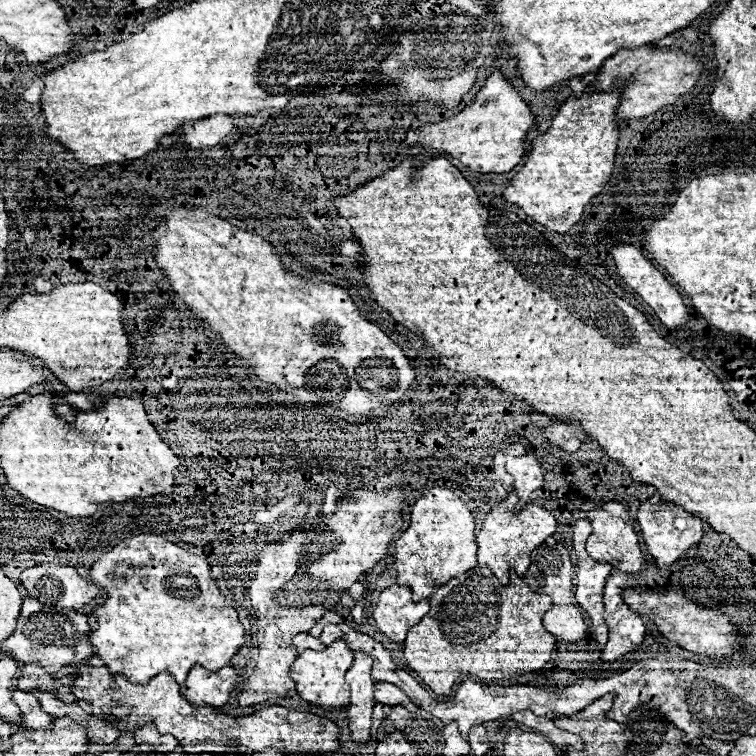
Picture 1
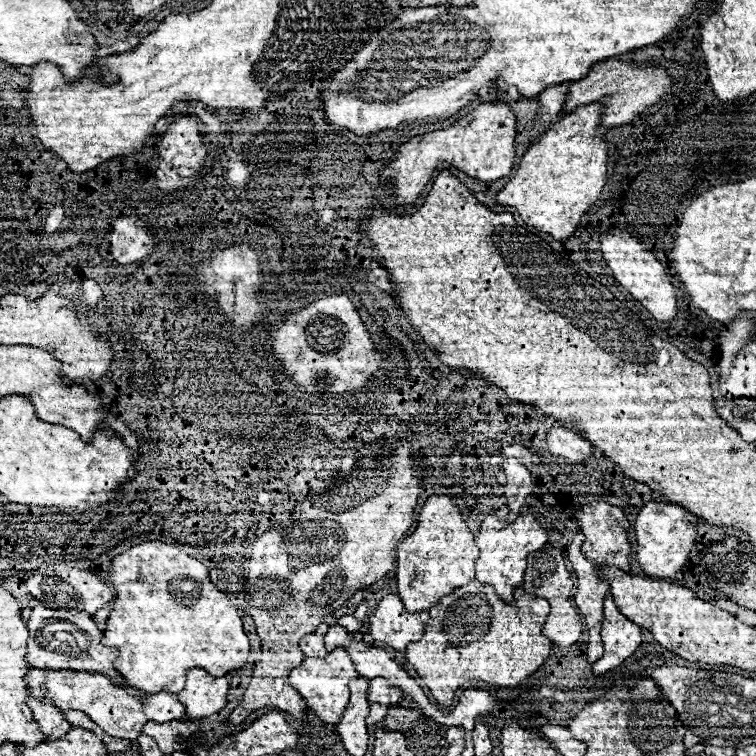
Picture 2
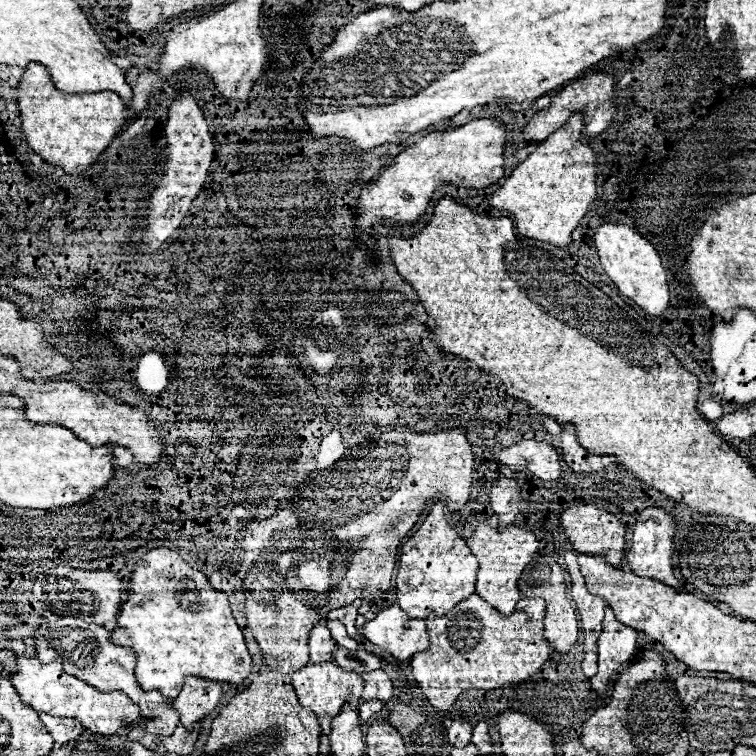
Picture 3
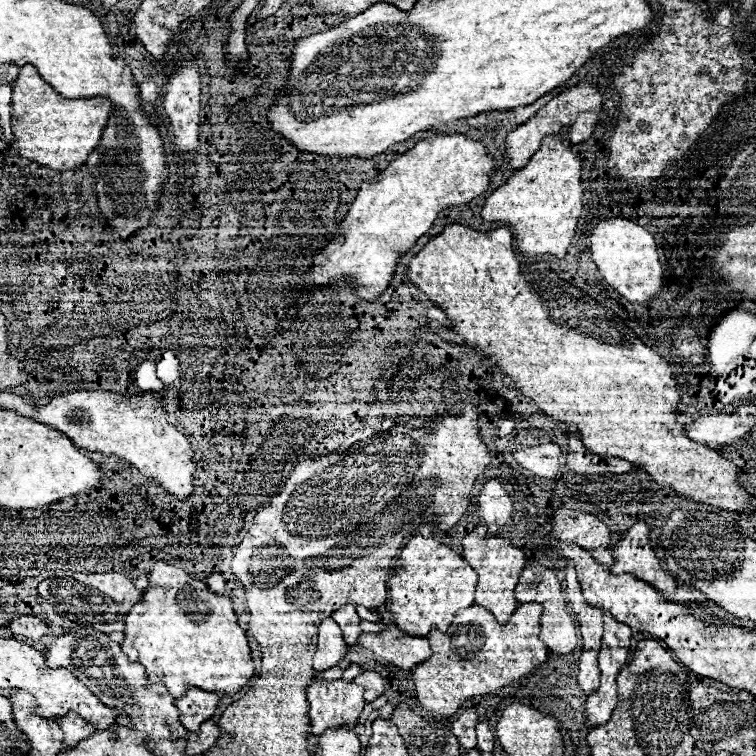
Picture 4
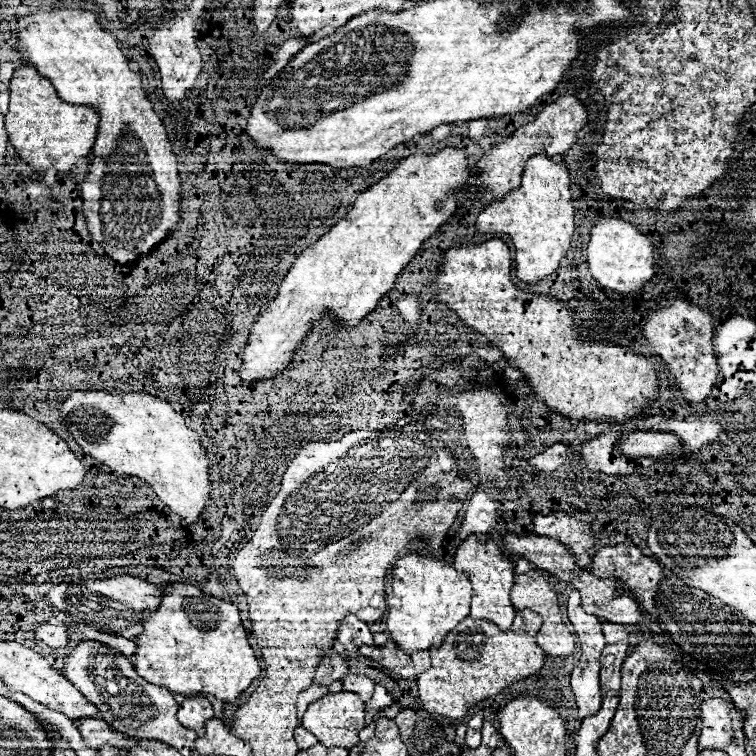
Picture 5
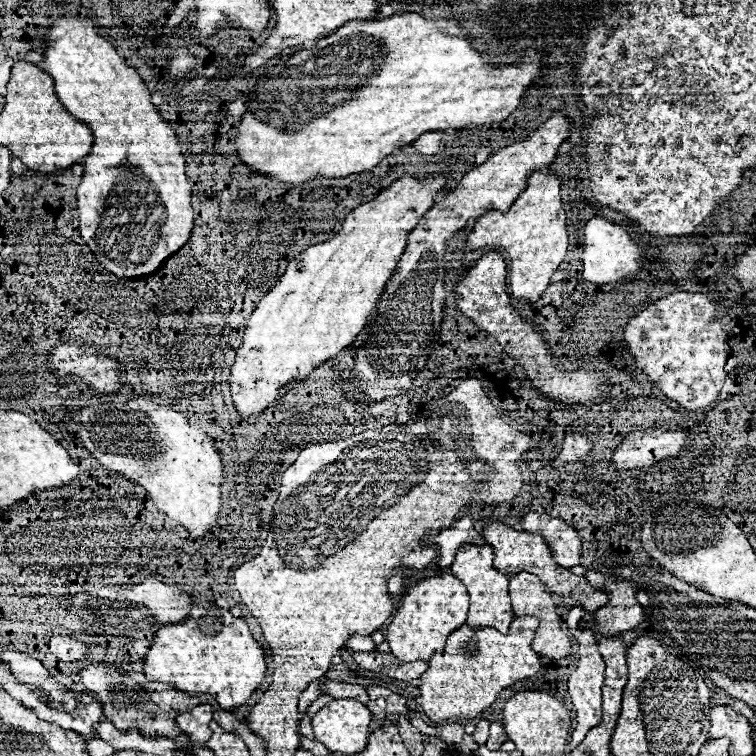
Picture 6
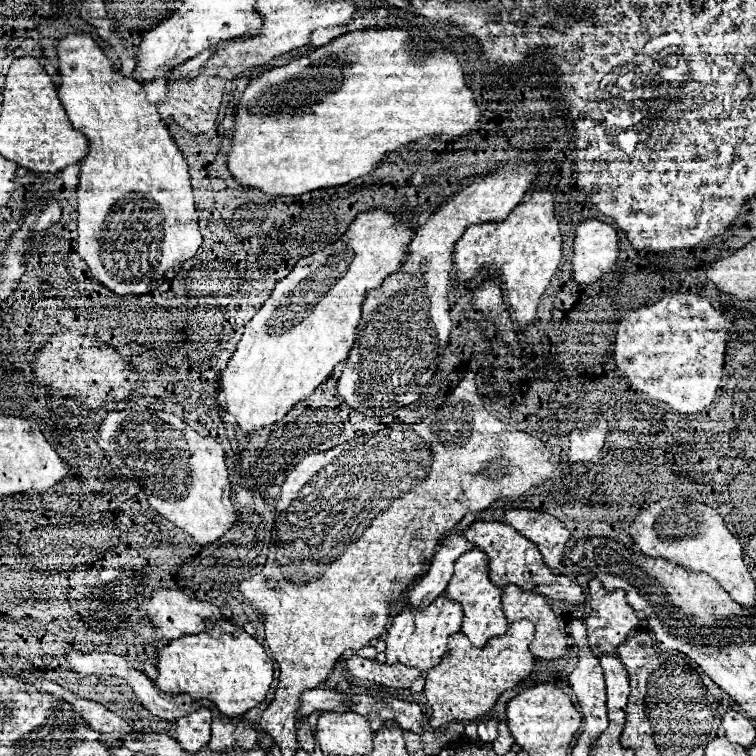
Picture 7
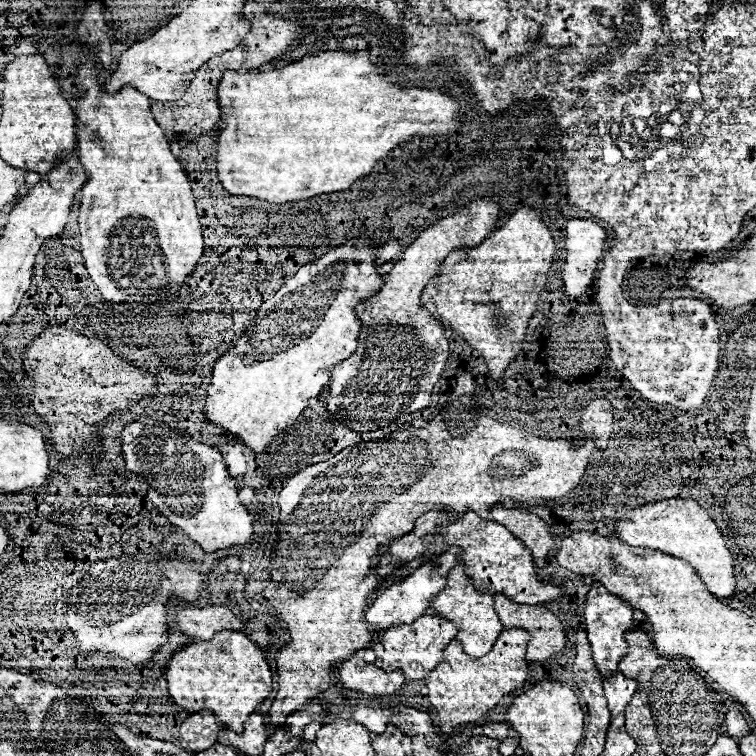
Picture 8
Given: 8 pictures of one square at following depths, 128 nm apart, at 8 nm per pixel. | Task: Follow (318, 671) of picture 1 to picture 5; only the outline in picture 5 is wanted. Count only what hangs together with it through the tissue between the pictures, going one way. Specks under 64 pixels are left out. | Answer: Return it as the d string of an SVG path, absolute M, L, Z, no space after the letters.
M336 692L336 694L326 694L312 702L302 716L302 726L312 732L318 742L324 746L340 746L340 748L354 748L358 744L358 734L366 726L364 724L364 702L360 700L358 694L352 692Z

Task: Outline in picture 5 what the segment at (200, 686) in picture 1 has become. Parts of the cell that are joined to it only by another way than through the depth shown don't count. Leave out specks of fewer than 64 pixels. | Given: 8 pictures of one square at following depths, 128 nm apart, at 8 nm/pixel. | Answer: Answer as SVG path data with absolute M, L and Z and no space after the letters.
M204 696L186 698L178 708L178 720L182 726L188 726L198 736L204 736L204 722L214 716L212 704Z

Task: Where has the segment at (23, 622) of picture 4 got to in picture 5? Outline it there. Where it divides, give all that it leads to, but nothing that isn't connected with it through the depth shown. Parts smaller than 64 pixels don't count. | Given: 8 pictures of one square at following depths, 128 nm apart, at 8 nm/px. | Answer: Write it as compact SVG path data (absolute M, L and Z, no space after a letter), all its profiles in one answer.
M40 624L34 632L36 640L42 640L50 648L66 648L68 646L68 632L64 626L54 624Z

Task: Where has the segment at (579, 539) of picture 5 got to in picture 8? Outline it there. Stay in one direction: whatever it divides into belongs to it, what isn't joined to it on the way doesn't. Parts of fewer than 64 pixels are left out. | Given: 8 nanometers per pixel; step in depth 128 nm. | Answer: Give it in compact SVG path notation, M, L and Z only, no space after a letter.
M500 504L492 508L492 516L496 522L502 522L518 540L522 540L526 548L532 550L536 566L548 566L550 552L554 548L554 536L542 518L516 508L504 508Z

